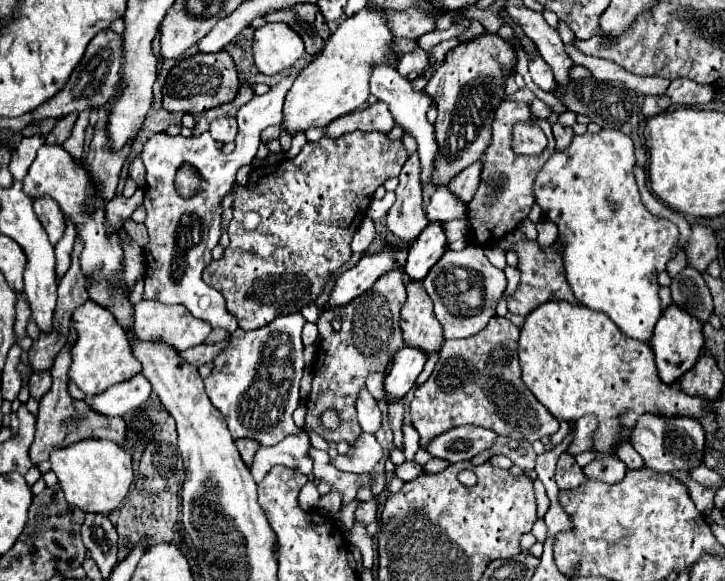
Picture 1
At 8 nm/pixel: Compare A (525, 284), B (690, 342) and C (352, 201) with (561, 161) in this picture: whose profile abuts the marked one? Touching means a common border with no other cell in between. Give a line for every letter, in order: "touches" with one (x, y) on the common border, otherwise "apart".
A: touches (564, 273)
B: touches (654, 327)
C: apart

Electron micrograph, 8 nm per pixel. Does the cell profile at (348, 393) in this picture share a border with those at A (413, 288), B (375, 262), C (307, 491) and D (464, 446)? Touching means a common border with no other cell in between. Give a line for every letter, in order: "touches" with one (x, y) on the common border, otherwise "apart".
A: touches (399, 314)
B: touches (365, 291)
C: apart
D: apart

